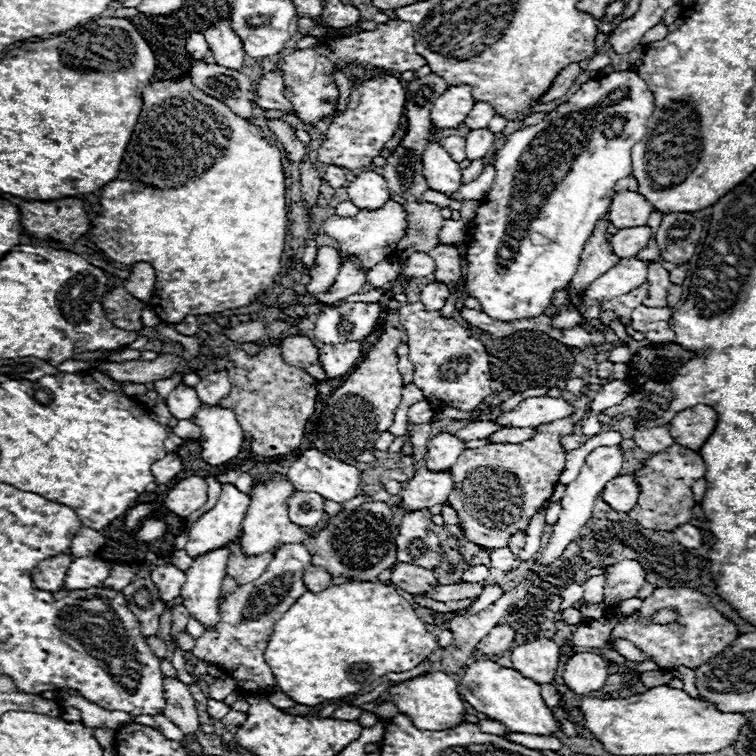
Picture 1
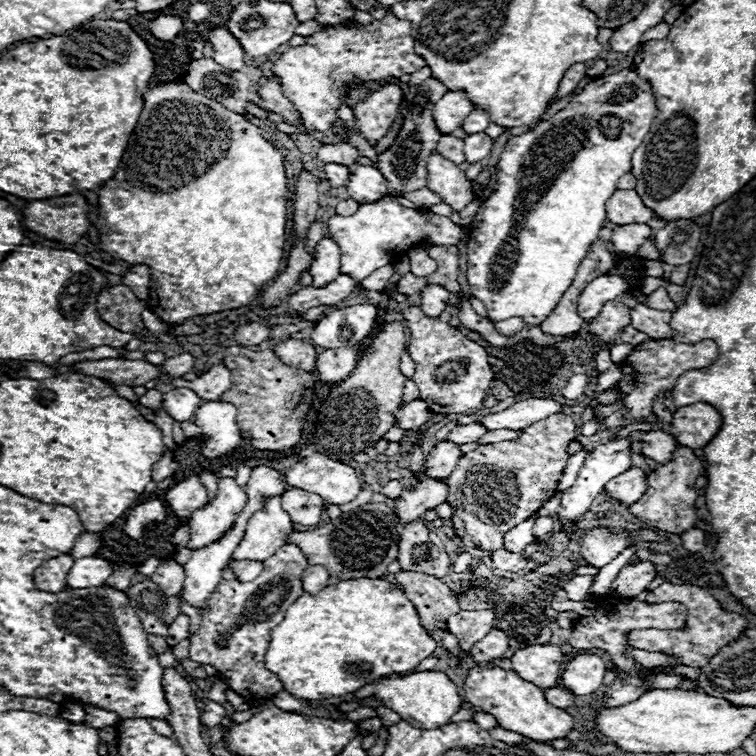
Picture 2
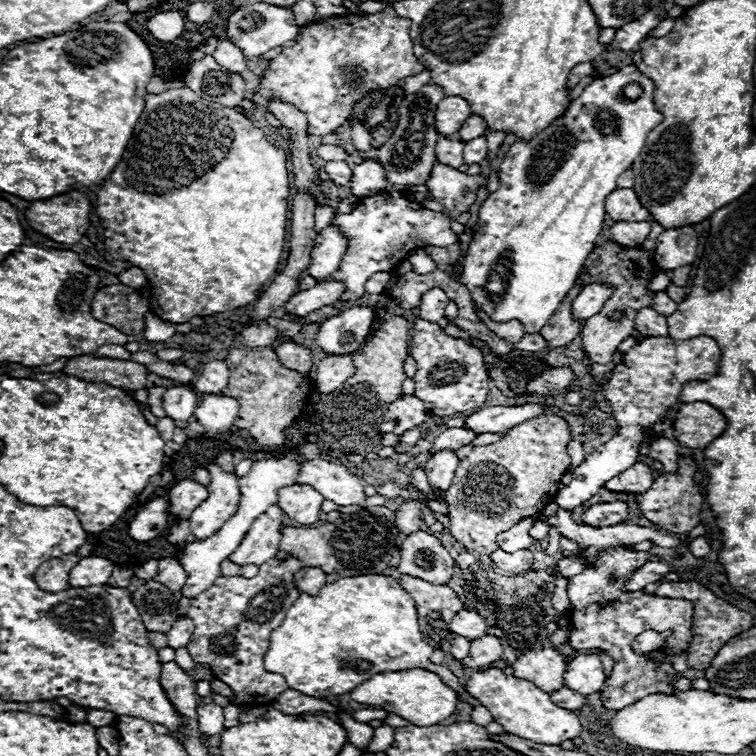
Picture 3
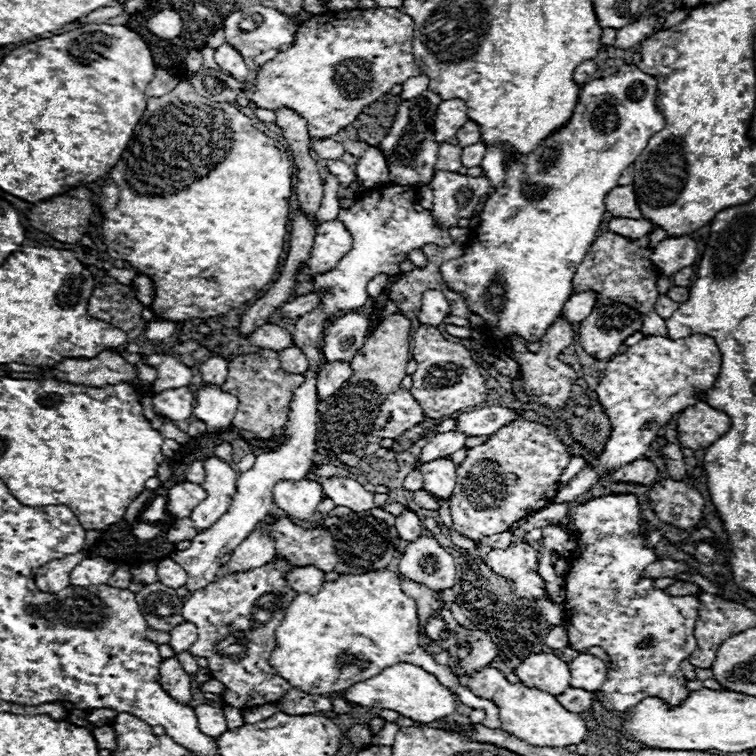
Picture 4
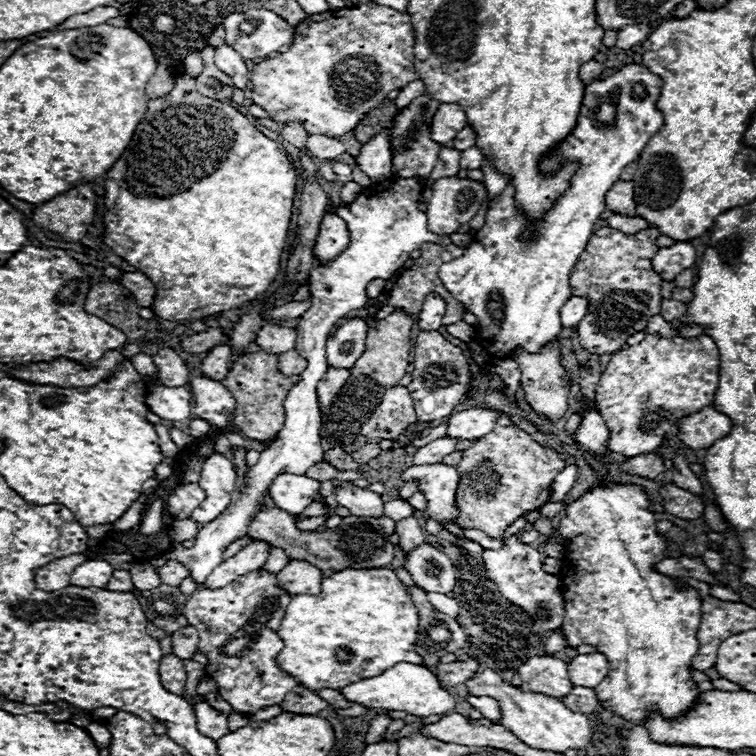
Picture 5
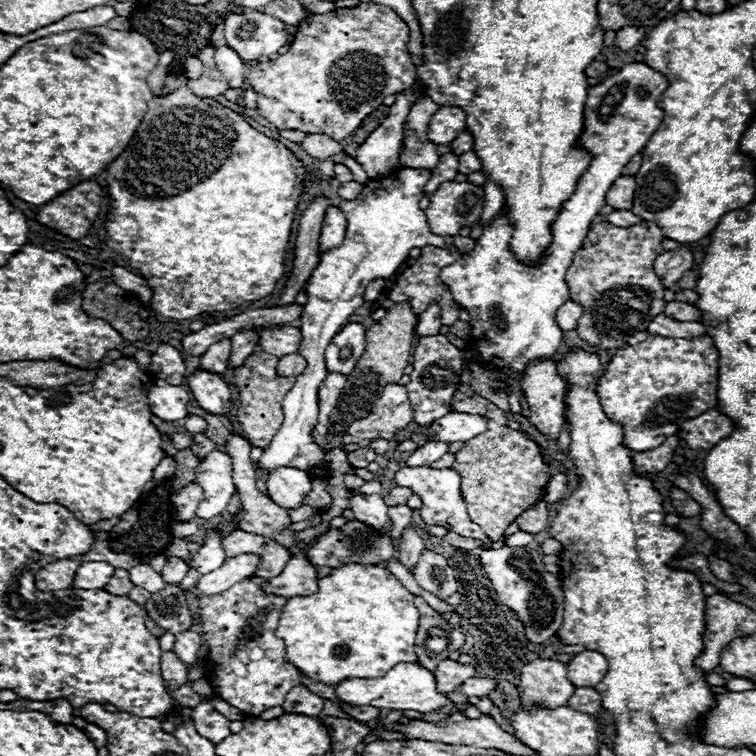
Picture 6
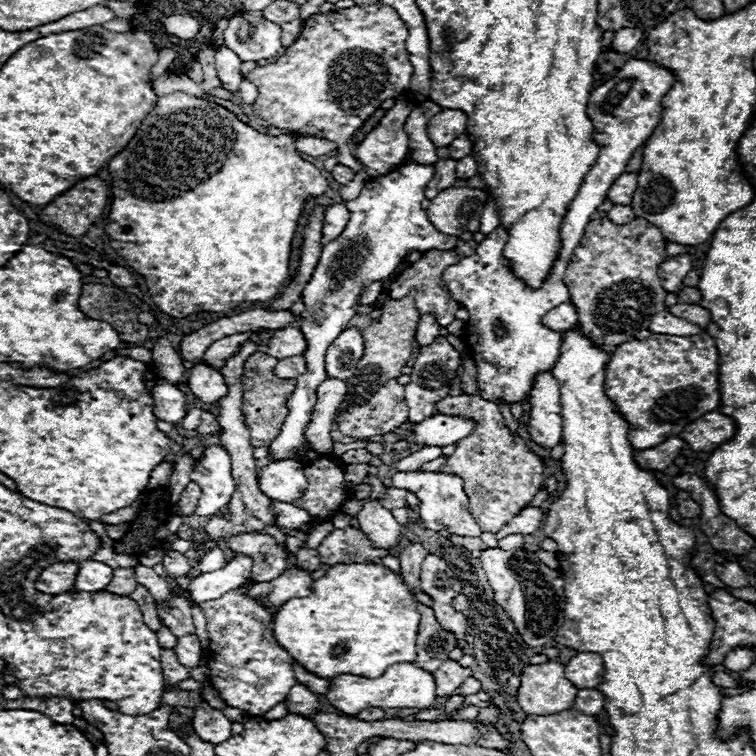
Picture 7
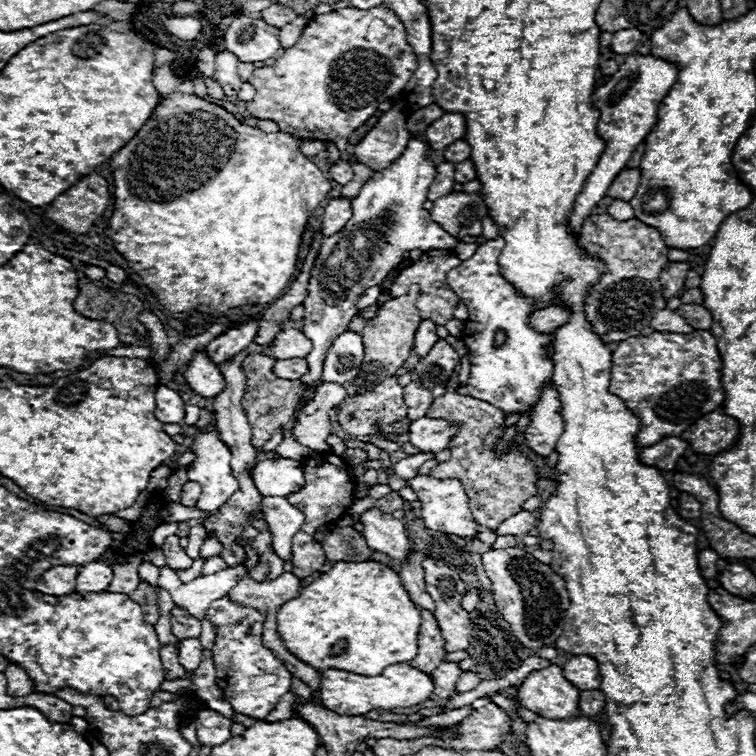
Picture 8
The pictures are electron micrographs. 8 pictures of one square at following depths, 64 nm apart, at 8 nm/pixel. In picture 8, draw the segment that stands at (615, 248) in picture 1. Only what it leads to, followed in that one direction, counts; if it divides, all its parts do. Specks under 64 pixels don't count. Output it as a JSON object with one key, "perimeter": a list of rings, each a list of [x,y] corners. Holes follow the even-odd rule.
{"perimeter":[[[614,200],[608,208],[608,214],[612,218],[616,218],[618,222],[624,222],[624,220],[632,220],[634,218],[634,212],[632,212],[632,206],[628,202],[622,202],[622,200]]]}

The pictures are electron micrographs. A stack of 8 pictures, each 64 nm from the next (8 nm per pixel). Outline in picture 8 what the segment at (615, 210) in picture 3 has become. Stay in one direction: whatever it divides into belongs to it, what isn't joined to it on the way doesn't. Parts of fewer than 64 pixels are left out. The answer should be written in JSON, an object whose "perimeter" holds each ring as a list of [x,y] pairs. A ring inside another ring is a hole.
{"perimeter":[[[624,168],[608,188],[608,196],[614,200],[628,202],[636,192],[638,182],[640,182],[640,168]]]}

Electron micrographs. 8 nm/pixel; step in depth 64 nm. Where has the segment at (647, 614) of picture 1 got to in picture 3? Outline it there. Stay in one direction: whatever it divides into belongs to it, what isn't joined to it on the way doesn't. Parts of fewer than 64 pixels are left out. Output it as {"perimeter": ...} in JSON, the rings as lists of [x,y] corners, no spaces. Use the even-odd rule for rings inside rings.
{"perimeter":[[[664,582],[654,590],[656,596],[662,598],[684,598],[694,604],[694,616],[692,616],[692,640],[688,650],[684,652],[688,658],[688,666],[696,670],[706,670],[716,656],[716,652],[734,636],[742,634],[744,630],[752,628],[752,616],[748,612],[742,612],[728,602],[714,596],[708,588],[704,588],[698,582]],[[646,630],[642,634],[638,634],[632,640],[632,650],[636,652],[652,652],[652,650],[660,650],[666,644],[668,634],[664,632],[654,632],[654,630]]]}

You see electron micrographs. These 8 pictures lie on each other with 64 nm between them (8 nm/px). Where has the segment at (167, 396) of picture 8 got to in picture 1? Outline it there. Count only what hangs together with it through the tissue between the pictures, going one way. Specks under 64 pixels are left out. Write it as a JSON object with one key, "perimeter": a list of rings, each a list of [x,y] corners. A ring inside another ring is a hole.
{"perimeter":[[[178,384],[178,386],[168,394],[166,404],[168,404],[172,416],[178,418],[178,420],[184,420],[184,418],[190,420],[190,418],[200,410],[200,406],[202,406],[196,390],[190,388],[190,386],[186,386],[186,384]]]}

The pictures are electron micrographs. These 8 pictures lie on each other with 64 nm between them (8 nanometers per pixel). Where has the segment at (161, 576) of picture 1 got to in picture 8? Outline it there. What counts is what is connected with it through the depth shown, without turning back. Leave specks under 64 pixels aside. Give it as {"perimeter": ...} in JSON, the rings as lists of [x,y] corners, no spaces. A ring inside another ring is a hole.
{"perimeter":[[[168,536],[164,546],[164,556],[166,556],[166,566],[172,570],[186,570],[192,566],[192,558],[186,556],[186,552],[178,546],[178,536]]]}

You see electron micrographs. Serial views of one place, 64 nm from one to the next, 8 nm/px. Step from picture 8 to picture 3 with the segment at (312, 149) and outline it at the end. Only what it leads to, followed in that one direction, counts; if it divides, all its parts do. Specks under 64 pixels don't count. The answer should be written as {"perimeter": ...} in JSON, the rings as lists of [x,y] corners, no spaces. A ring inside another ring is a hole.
{"perimeter":[[[322,144],[318,146],[316,154],[324,160],[324,162],[332,162],[332,160],[346,160],[348,152],[342,146],[334,146],[334,144]]]}

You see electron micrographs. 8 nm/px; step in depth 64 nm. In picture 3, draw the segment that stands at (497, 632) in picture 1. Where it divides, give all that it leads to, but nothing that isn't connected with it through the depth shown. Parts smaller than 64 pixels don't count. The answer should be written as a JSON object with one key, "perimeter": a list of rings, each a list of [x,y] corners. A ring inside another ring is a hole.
{"perimeter":[[[486,634],[472,642],[472,648],[470,648],[472,656],[466,656],[462,660],[462,664],[468,668],[484,668],[490,662],[496,662],[502,656],[502,652],[504,652],[504,646],[502,646],[500,638]]]}

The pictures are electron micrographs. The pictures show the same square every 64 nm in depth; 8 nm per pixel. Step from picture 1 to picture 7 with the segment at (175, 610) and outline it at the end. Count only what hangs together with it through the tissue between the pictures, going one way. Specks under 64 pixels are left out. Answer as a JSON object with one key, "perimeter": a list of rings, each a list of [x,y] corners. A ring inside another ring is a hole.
{"perimeter":[[[188,634],[188,636],[180,636],[178,638],[178,644],[174,646],[176,654],[178,654],[178,660],[188,666],[188,668],[196,668],[198,662],[200,662],[200,656],[202,656],[202,644],[198,640],[196,634]]]}

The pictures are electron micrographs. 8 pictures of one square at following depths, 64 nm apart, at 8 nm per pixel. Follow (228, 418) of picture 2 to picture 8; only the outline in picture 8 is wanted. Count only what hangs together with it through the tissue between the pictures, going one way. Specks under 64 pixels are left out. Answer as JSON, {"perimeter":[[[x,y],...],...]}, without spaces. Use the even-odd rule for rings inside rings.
{"perimeter":[[[204,352],[196,354],[194,360],[186,366],[184,378],[188,386],[202,398],[216,398],[226,386],[218,366],[212,364]]]}

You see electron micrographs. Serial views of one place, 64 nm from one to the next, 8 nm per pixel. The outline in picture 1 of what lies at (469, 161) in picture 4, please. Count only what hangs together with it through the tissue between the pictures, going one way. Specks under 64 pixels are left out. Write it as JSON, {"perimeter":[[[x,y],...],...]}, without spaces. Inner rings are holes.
{"perimeter":[[[484,128],[484,130],[470,130],[466,136],[466,158],[476,160],[476,158],[486,158],[492,150],[494,144],[494,134]]]}

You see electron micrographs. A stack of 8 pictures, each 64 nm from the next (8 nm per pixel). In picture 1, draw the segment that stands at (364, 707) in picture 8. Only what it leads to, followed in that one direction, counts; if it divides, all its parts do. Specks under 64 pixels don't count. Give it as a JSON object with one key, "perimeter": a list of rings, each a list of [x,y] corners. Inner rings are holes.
{"perimeter":[[[434,672],[426,676],[416,676],[408,682],[402,682],[398,686],[390,688],[390,696],[396,702],[398,710],[402,714],[408,714],[414,722],[416,728],[420,730],[448,730],[458,724],[464,724],[464,714],[468,712],[464,706],[464,700],[458,694],[456,682],[444,674],[444,672]]]}

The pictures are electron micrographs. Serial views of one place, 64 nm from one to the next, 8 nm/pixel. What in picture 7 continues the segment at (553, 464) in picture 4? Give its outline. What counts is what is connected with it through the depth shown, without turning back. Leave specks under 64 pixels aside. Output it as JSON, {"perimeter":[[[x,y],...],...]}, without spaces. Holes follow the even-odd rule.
{"perimeter":[[[448,396],[436,404],[440,414],[456,414],[474,420],[476,430],[458,442],[456,452],[448,458],[446,466],[440,468],[448,474],[458,474],[464,478],[464,490],[470,500],[470,514],[482,526],[484,532],[500,532],[504,524],[508,524],[514,516],[518,516],[530,500],[536,496],[544,482],[544,462],[534,450],[528,446],[524,438],[512,434],[498,406],[480,396]]]}

